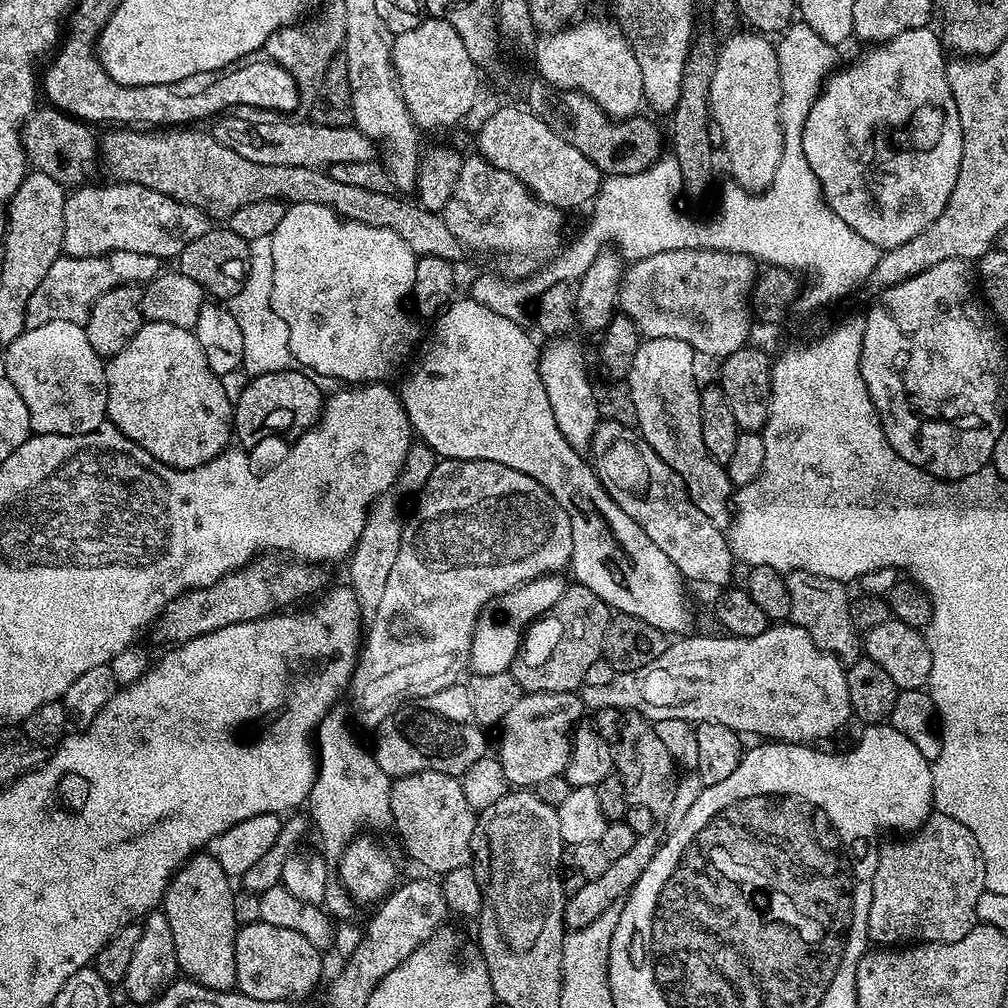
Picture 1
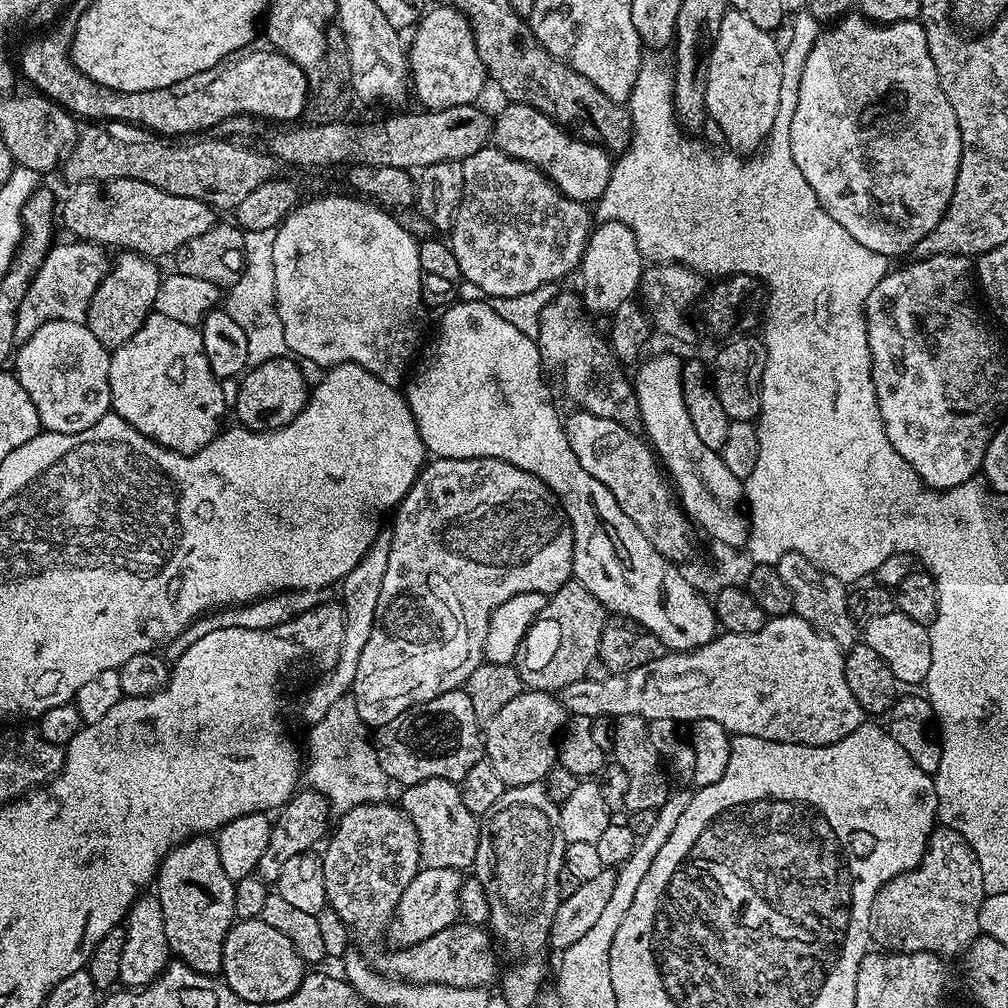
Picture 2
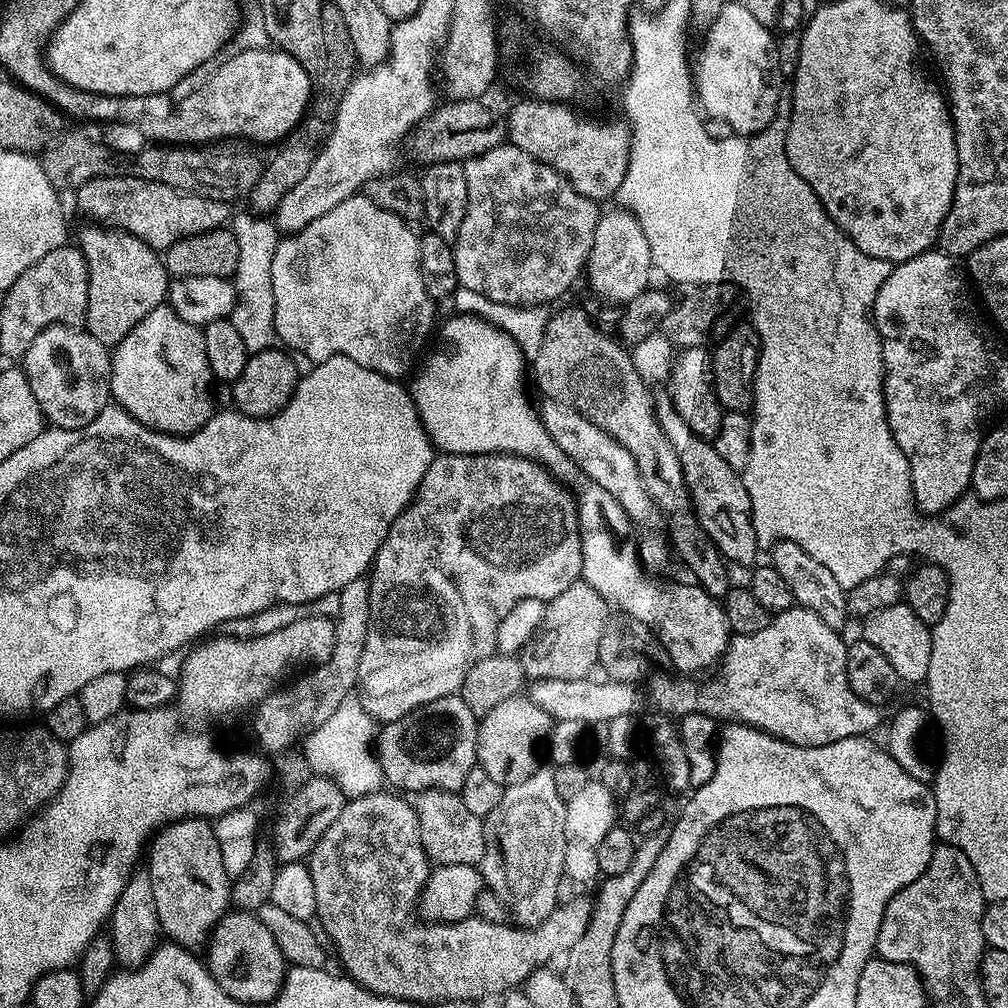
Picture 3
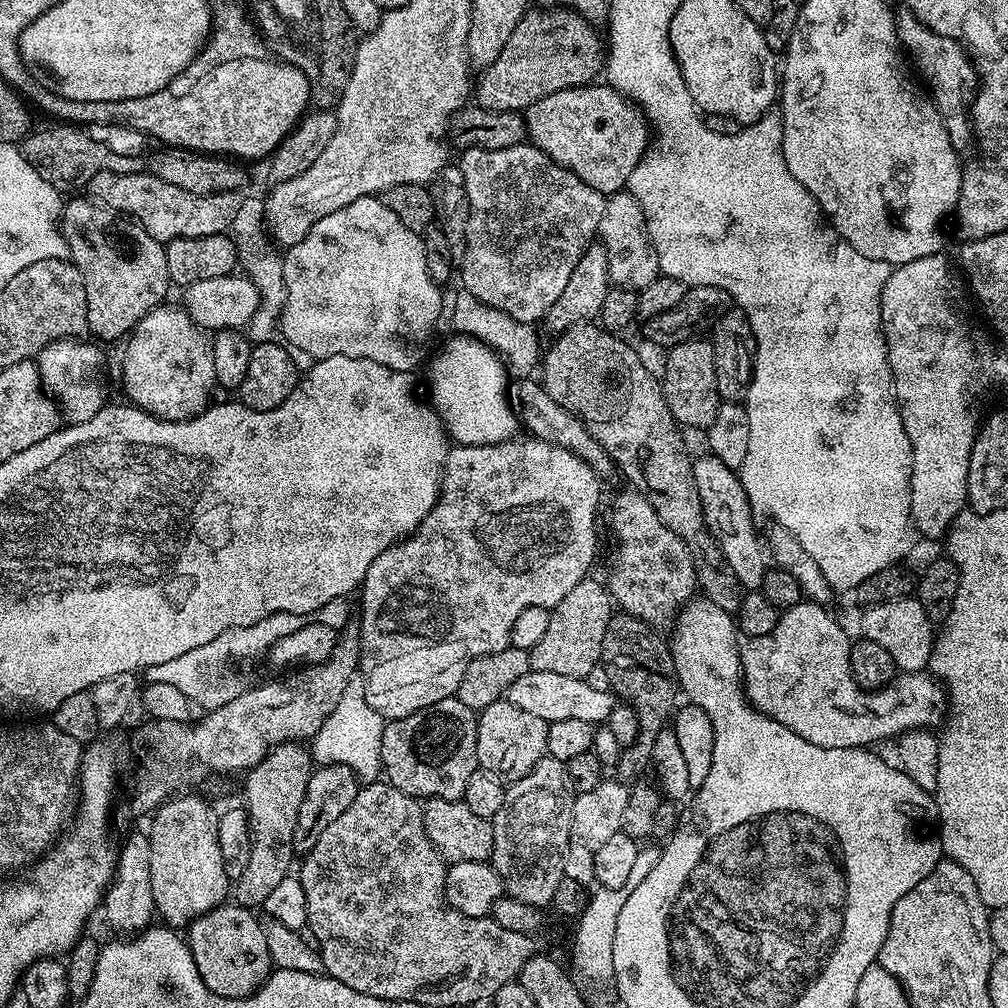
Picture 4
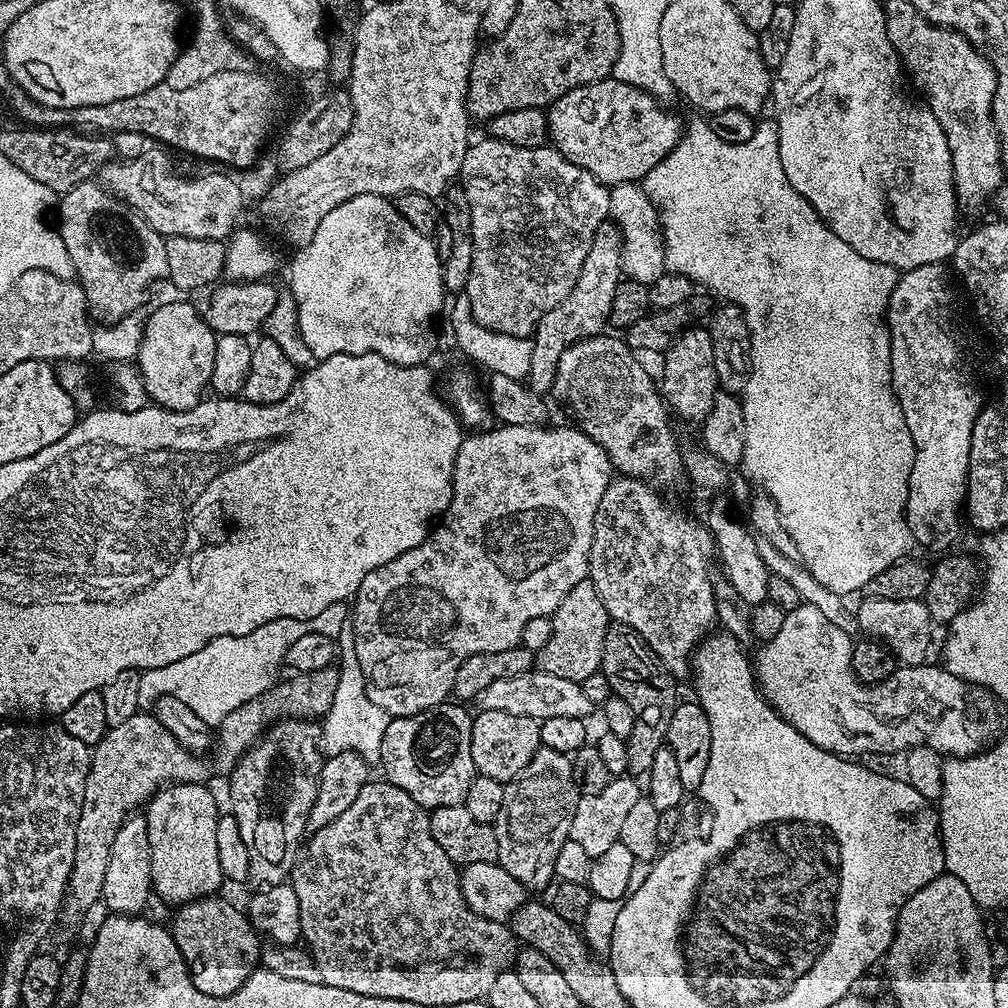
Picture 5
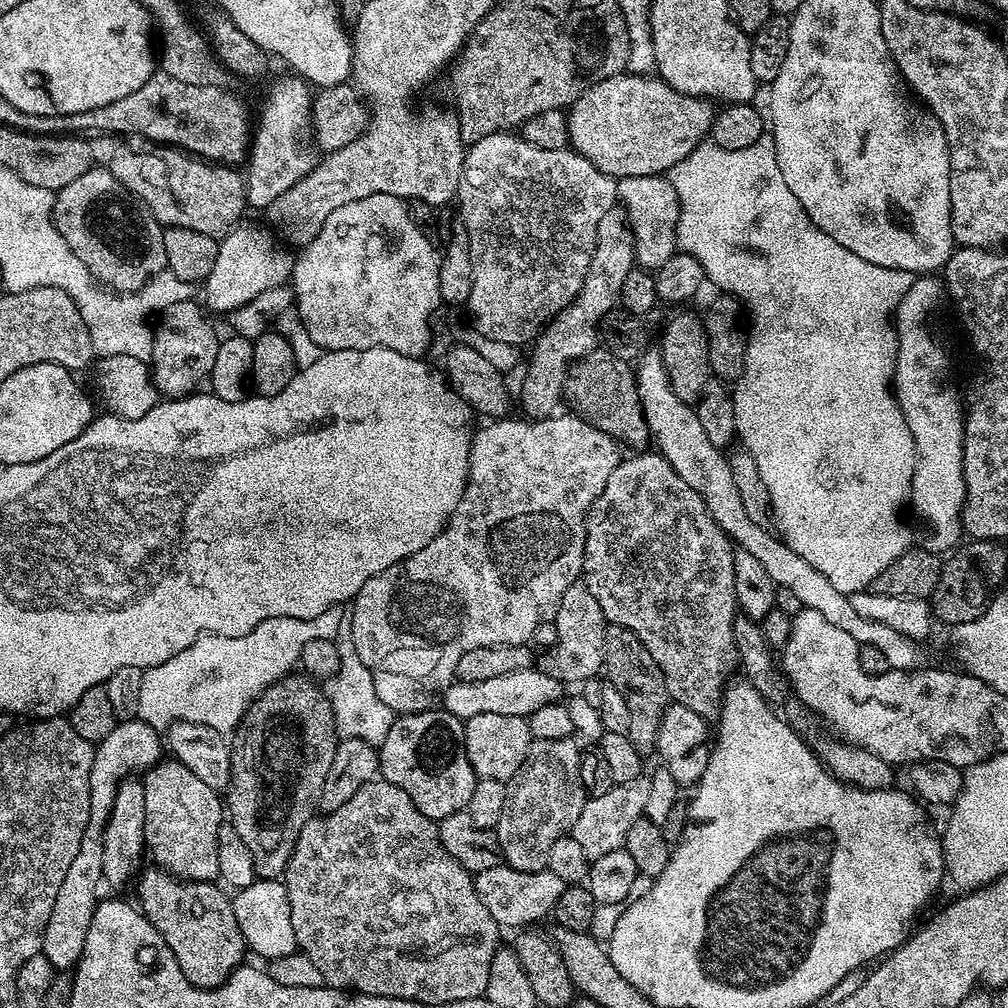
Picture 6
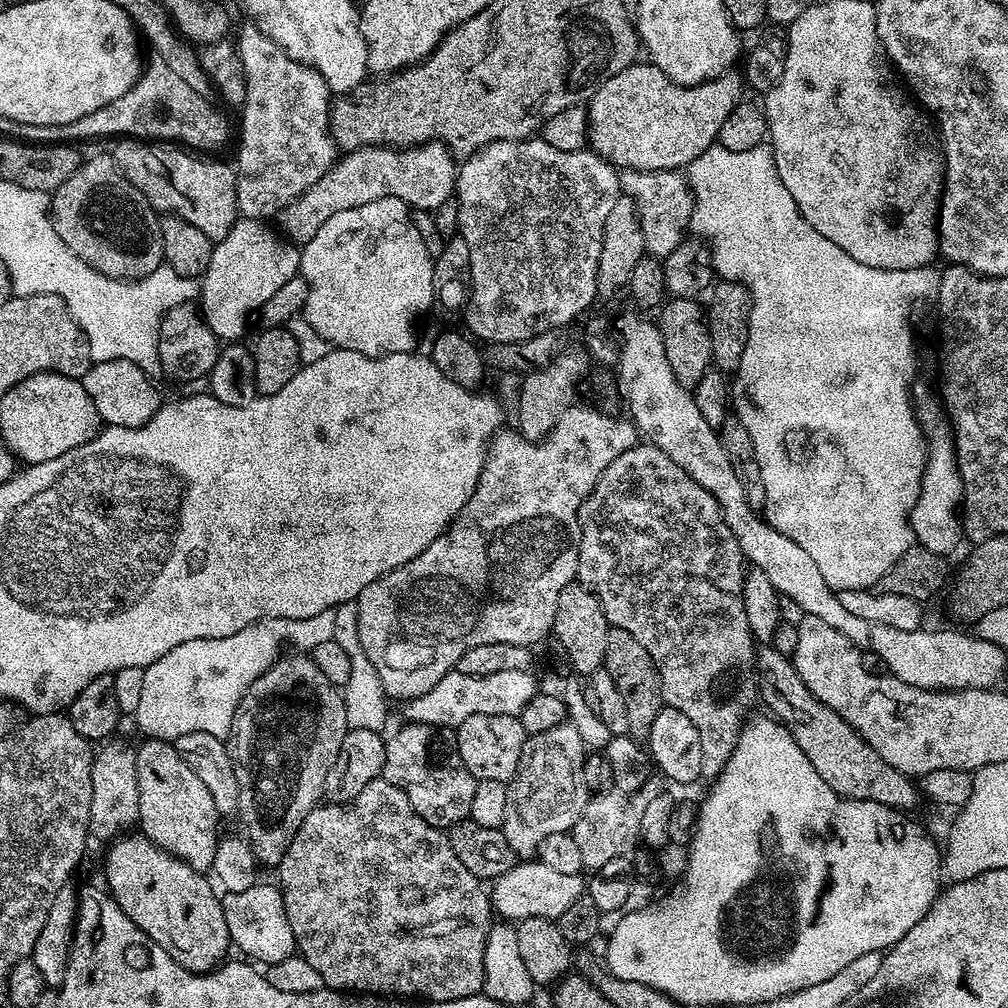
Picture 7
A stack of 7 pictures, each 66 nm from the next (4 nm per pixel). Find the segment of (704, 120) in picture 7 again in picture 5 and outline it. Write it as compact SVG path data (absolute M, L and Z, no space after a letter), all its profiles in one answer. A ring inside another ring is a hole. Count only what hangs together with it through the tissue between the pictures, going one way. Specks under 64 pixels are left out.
M615 78L600 80L597 84L578 86L548 105L548 138L551 147L583 172L594 174L598 182L609 186L640 182L650 170L654 170L654 166L658 166L658 162L662 162L662 158L666 158L666 154L670 154L670 150L674 150L682 135L682 120L680 124L679 118L664 107L655 96L638 86L630 86Z

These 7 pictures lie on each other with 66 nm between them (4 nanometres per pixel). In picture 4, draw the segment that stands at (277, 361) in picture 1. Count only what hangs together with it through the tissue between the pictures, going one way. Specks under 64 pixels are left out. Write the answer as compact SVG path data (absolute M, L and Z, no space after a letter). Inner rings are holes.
M245 195L241 199L238 214L234 214L230 235L236 242L236 258L239 267L243 275L252 280L260 295L258 308L246 327L247 335L256 344L276 340L280 331L280 315L284 309L284 299L287 298L288 291L284 282L284 262L281 253L275 252L277 249L268 235L264 222L264 201L259 195L257 197Z

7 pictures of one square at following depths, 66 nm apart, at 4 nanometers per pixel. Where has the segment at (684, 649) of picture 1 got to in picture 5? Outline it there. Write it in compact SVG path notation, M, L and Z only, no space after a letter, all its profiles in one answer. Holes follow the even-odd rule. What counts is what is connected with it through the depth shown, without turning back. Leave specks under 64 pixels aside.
M801 602L798 610L790 610L784 613L782 630L778 630L778 634L774 634L774 638L763 641L759 645L760 649L757 650L756 656L754 652L756 687L760 689L761 694L764 695L764 699L768 701L768 705L782 719L790 722L790 726L794 726L794 730L798 730L798 734L810 738L810 742L814 742L814 746L845 758L864 758L867 752L897 752L897 754L903 754L909 748L926 746L939 752L945 758L955 758L958 756L974 756L978 752L983 752L985 748L991 748L993 744L1001 739L1000 731L1004 728L1004 712L1000 708L1003 707L1001 701L997 700L992 693L987 692L985 688L976 688L973 690L962 678L950 674L948 668L941 666L939 663L936 663L937 665L932 664L933 662L900 666L897 667L894 674L890 674L890 678L886 678L886 682L882 682L881 684L864 684L854 674L852 663L850 662L853 643L853 637L849 633L843 632L838 626L834 626L834 622L830 622L830 618L822 615L822 610ZM533 670L518 674L518 678L502 678L491 686L486 686L478 698L479 707L483 710L502 710L505 714L518 714L522 718L534 718L541 721L546 718L588 718L594 712L594 705L586 694L582 694L579 683L570 678L557 678Z

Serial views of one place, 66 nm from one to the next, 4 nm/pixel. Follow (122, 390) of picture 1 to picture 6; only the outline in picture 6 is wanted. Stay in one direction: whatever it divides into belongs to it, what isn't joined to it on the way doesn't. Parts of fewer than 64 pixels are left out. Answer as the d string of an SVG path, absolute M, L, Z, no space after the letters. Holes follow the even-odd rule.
M195 299L174 302L155 325L150 371L161 397L179 398L195 393L199 389L196 387L209 379L214 366L221 341L216 338L211 322L204 317L205 309L196 303Z

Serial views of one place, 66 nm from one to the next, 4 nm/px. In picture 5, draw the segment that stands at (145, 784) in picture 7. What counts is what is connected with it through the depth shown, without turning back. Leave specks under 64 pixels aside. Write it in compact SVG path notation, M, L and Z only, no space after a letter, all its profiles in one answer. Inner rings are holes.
M170 784L153 794L146 805L148 818L148 837L150 838L150 874L152 875L152 891L161 896L171 906L189 904L202 896L214 896L225 883L222 866L218 866L218 822L222 815L216 809L216 796L203 784Z

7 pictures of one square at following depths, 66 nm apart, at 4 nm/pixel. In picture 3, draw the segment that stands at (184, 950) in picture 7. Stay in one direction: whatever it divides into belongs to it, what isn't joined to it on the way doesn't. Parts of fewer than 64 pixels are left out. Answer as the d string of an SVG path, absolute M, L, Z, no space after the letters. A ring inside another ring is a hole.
M229 910L213 925L206 940L208 973L218 982L218 986L230 998L245 1006L260 1004L267 1006L284 987L286 961L278 942L262 926L259 915L239 910Z

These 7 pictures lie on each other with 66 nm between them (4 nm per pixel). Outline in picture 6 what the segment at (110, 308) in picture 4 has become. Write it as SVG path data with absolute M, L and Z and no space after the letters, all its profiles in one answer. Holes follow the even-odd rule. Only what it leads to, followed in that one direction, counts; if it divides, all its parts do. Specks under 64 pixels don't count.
M94 166L82 174L82 178L74 178L70 186L62 186L56 193L56 201L52 207L52 222L58 234L70 246L70 250L90 270L96 283L119 294L122 292L137 292L143 288L152 277L165 271L166 246L164 245L164 228L153 218L152 213L131 196L114 178L107 167Z

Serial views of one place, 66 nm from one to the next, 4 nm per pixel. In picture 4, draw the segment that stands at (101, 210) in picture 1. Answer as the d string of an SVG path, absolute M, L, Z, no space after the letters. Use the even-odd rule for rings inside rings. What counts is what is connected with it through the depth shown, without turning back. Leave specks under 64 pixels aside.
M147 170L130 174L99 172L90 178L86 192L96 203L132 217L144 227L150 238L161 242L227 233L234 222L234 214L238 214L242 199L239 191L190 194L190 190L178 190L178 186L162 182L162 178L153 176Z

